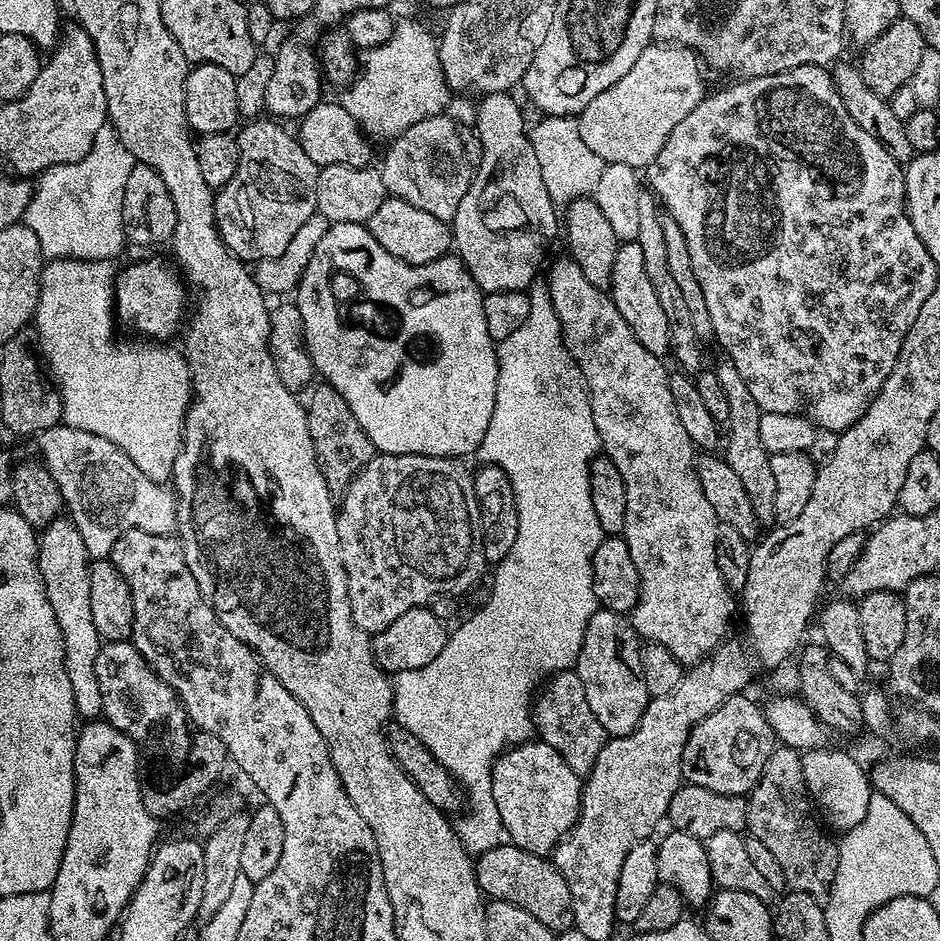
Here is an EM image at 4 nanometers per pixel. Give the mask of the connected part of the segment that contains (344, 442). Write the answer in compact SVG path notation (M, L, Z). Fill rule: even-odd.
M320 382L311 392L312 397L306 400L306 411L316 461L326 478L328 489L334 494L343 494L350 486L352 477L357 476L372 461L374 449L366 430L358 426L350 406L346 406L346 398L342 398L342 394L334 390L334 386Z

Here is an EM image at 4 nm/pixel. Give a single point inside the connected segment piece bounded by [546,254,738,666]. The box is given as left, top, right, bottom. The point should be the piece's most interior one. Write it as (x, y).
(684, 604)

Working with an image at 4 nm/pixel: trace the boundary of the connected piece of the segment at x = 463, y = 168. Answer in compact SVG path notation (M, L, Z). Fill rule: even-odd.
M448 114L431 116L414 122L389 144L384 164L379 165L388 196L397 196L418 210L426 210L426 214L434 214L434 218L450 222L474 175L473 169L468 169L470 157L464 152L461 129Z

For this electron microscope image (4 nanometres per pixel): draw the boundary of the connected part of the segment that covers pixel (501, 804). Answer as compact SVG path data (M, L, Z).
M533 738L527 744L517 744L516 747L509 748L492 764L492 793L507 839L530 854L548 856L555 853L556 845L571 832L580 816L582 778L574 774L570 766L566 766L566 758L562 758L562 754L554 750L554 746Z

